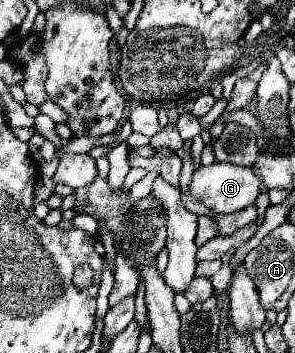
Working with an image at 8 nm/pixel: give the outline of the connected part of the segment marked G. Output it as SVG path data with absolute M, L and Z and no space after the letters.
M213 162L211 166L199 166L193 172L193 180L187 188L189 196L201 204L205 204L209 210L215 214L231 214L239 212L241 208L255 204L257 196L261 190L261 178L253 168L247 166L235 166L235 164L225 164L225 162Z

